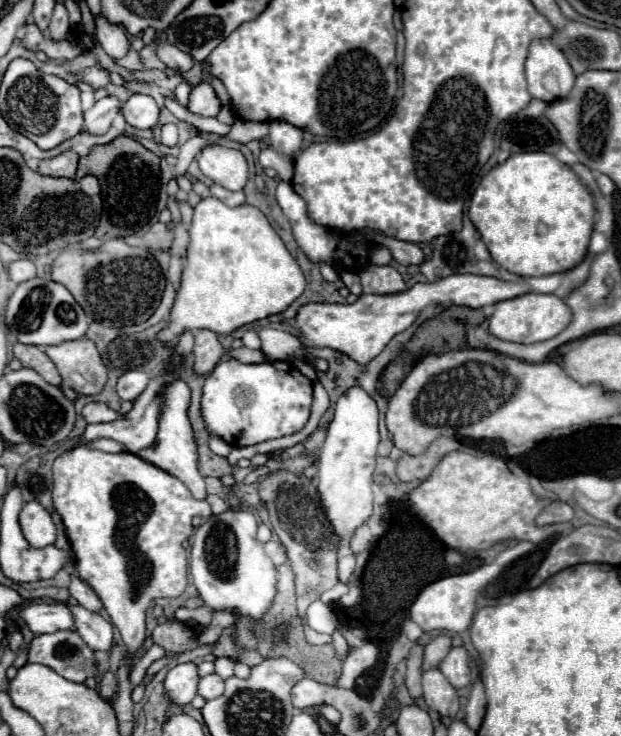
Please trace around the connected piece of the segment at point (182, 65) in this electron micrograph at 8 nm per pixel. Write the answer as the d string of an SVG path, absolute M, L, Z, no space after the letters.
M157 41L157 57L169 69L175 69L179 73L189 71L191 65L193 65L193 59L187 53L181 53L181 49L177 49L175 45L171 45L169 41Z

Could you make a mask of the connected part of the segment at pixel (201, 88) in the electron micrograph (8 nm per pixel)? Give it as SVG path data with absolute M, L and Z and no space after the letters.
M201 81L197 85L197 89L193 91L193 97L191 97L187 109L201 117L217 117L217 113L221 109L221 101L215 95L213 87L207 81Z

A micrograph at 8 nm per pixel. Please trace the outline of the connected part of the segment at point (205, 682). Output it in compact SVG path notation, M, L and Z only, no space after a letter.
M211 673L211 675L201 677L201 681L199 681L199 695L209 701L209 699L215 699L215 697L221 697L223 687L225 687L225 681L217 673Z

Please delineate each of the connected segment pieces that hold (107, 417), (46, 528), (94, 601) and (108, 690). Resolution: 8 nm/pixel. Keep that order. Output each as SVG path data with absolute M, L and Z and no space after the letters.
M89 403L83 407L83 417L87 423L107 423L107 421L121 419L123 415L119 411L113 411L105 403Z
M37 501L25 503L25 507L21 509L21 515L19 515L19 523L21 523L25 539L33 547L41 549L41 547L55 543L57 527L55 527L49 511L45 507L41 507Z
M71 575L69 593L71 593L71 597L75 597L79 601L79 605L83 605L85 609L89 609L93 613L97 613L103 607L99 597L93 593L93 589L87 583L83 583L79 577L75 577L75 575Z
M105 671L105 673L101 675L101 679L99 679L99 695L101 695L103 699L109 699L109 697L115 693L115 689L117 689L117 679L115 679L115 675L113 675L111 671Z

